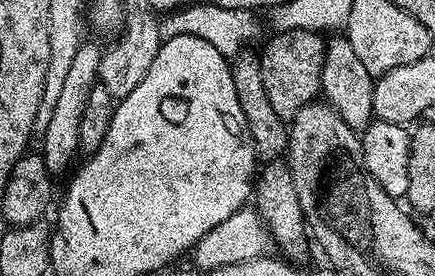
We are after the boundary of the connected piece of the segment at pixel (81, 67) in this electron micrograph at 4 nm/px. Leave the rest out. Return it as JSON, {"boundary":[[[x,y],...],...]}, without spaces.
{"boundary":[[[90,39],[83,40],[78,46],[76,55],[72,59],[72,67],[68,69],[68,76],[64,79],[64,87],[60,89],[60,96],[56,99],[56,107],[52,107],[52,119],[48,119],[41,132],[43,135],[40,152],[52,175],[58,175],[66,168],[69,170],[75,164],[74,157],[79,156],[80,118],[84,115],[84,103],[88,103],[88,95],[94,90],[98,81],[98,68],[103,52],[103,48],[99,48],[97,43]]]}

